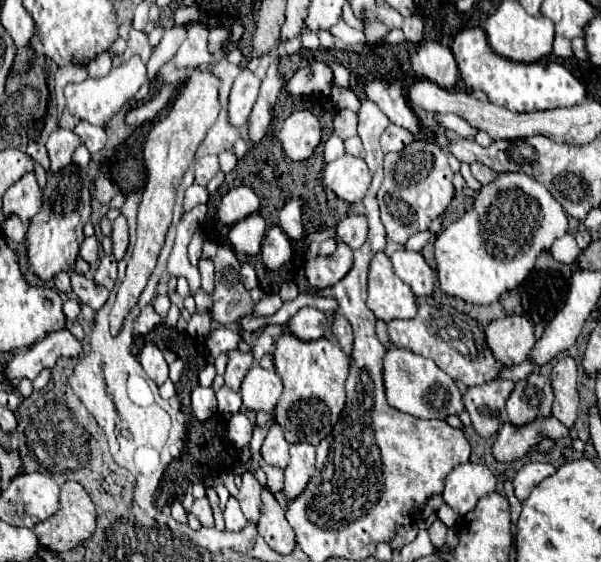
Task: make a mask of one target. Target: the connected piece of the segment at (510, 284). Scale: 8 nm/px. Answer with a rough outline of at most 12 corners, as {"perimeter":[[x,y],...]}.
{"perimeter":[[499,173],[435,241],[441,291],[491,305],[567,233],[553,195]]}

